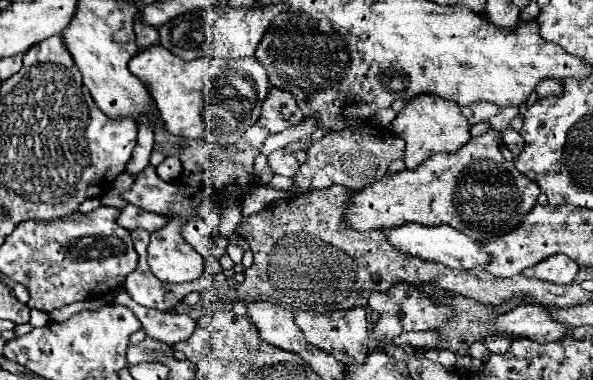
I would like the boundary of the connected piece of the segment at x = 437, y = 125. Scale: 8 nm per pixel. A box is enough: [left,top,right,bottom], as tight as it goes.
[388,93,470,169]

